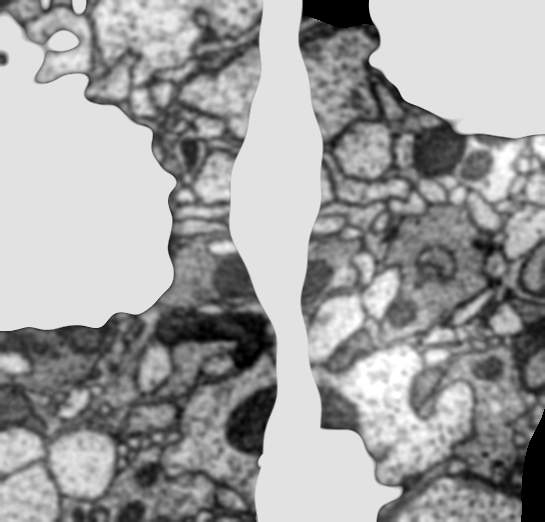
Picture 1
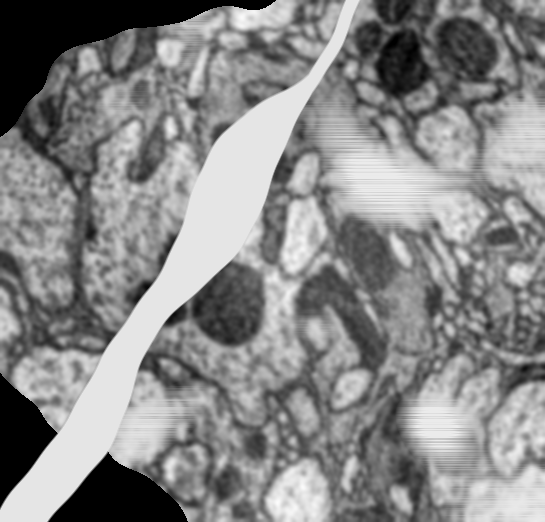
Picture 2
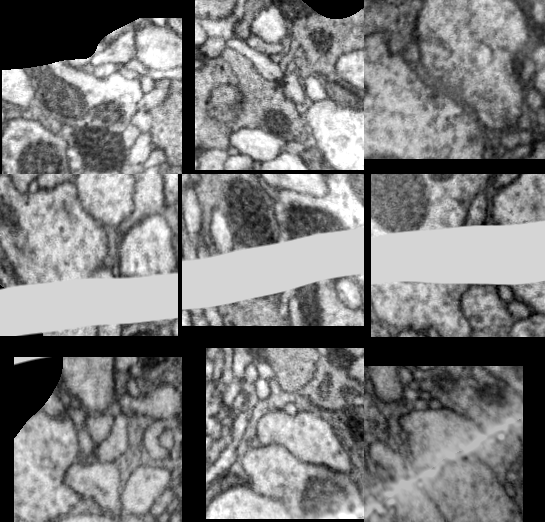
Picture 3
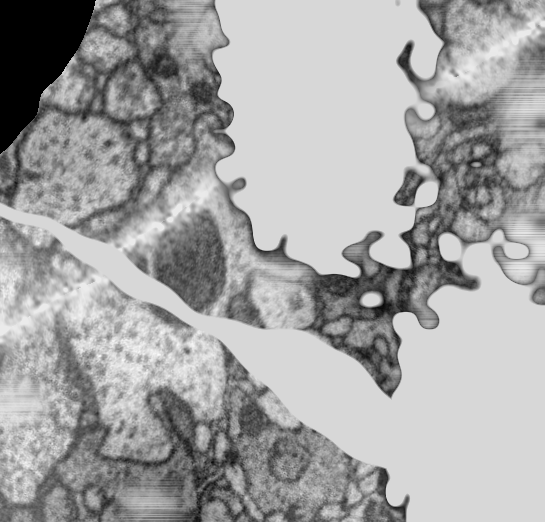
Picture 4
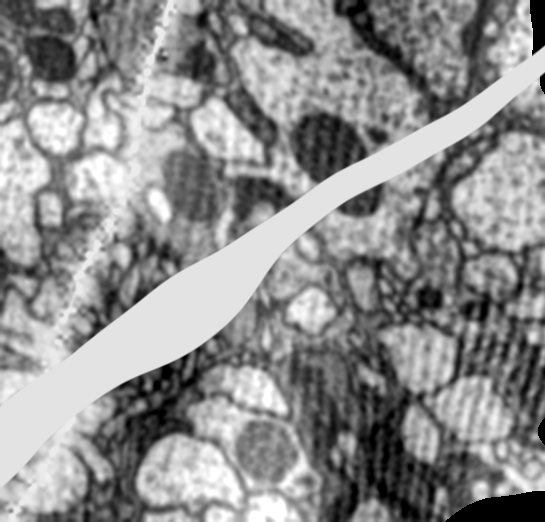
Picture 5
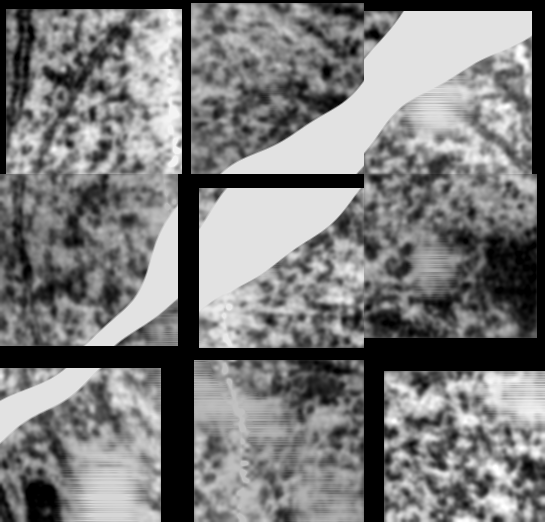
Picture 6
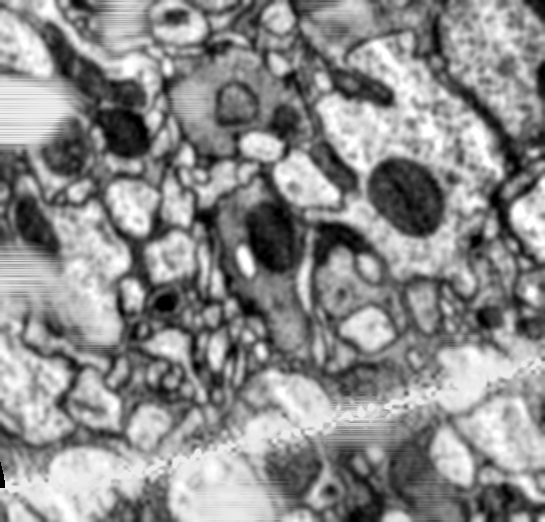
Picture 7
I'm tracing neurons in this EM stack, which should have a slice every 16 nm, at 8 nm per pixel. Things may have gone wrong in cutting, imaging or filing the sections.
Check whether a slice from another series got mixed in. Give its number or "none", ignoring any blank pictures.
6

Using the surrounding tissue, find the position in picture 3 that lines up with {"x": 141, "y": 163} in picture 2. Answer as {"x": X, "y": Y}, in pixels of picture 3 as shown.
{"x": 361, "y": 97}

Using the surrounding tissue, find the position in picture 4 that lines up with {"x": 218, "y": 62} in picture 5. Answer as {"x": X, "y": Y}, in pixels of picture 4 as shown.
{"x": 236, "y": 411}

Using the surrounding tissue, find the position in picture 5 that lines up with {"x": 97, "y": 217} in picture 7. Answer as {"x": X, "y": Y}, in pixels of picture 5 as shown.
{"x": 18, "y": 135}

